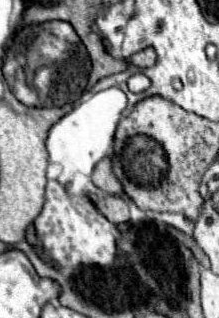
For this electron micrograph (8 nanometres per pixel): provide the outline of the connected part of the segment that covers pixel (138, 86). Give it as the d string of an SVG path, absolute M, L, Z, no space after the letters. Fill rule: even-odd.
M135 73L135 75L127 81L127 85L129 85L129 91L131 91L131 93L143 93L143 91L147 91L147 87L151 87L151 81L149 81L143 73Z

